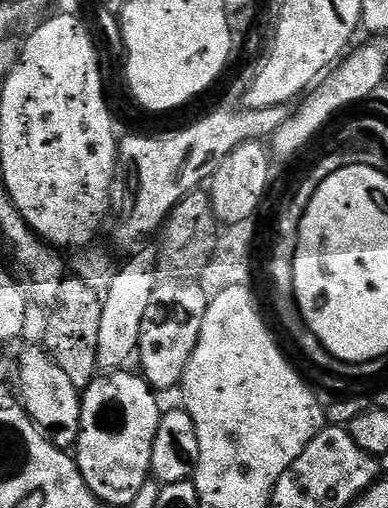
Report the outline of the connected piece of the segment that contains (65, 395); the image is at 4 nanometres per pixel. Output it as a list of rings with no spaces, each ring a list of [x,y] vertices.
[[[38,348],[38,350],[25,350],[21,354],[21,390],[19,386],[19,398],[25,407],[25,411],[28,412],[31,417],[33,417],[33,423],[43,431],[46,438],[49,439],[50,442],[55,443],[57,446],[62,448],[73,448],[76,447],[77,437],[79,436],[79,428],[81,427],[81,394],[79,393],[79,389],[76,388],[73,384],[71,384],[70,377],[63,372],[61,368],[59,368],[58,364],[52,361],[52,359],[46,354],[44,349]]]

